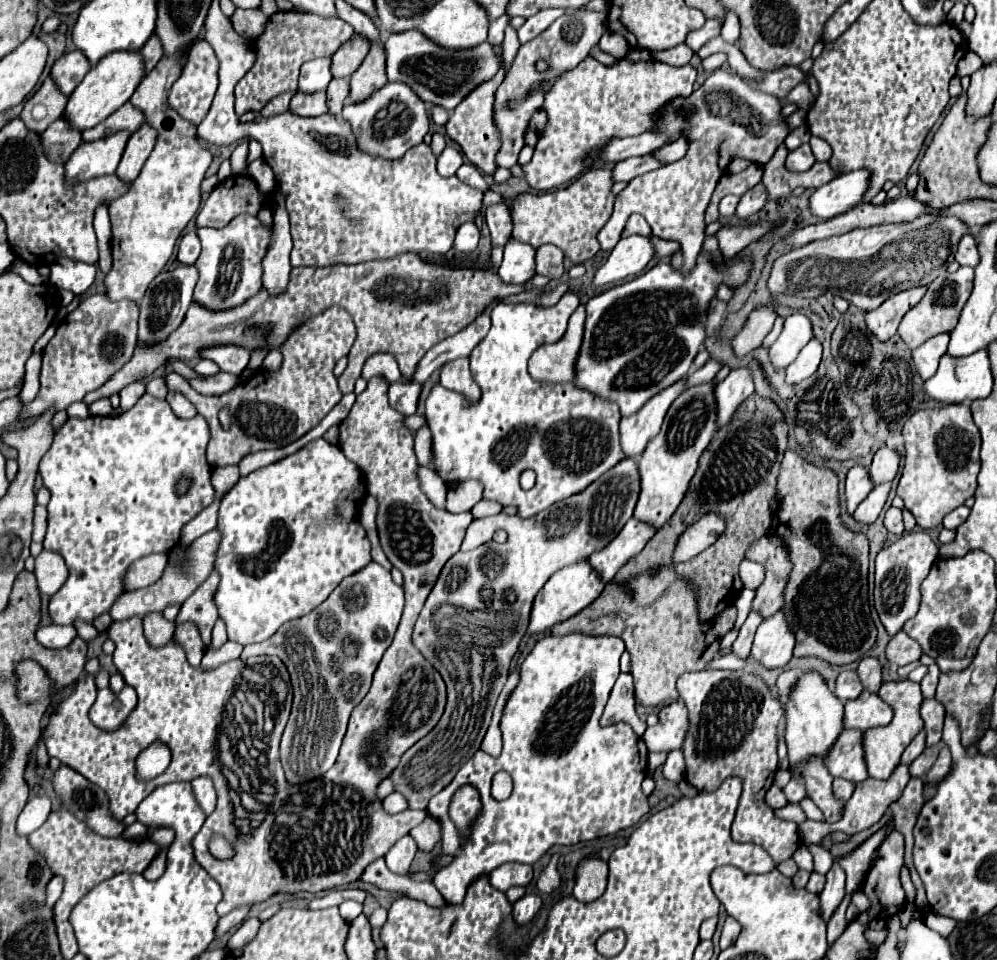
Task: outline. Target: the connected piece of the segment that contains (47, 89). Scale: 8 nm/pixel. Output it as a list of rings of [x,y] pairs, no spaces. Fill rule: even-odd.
[[[47,78],[43,82],[43,86],[25,102],[25,108],[21,112],[21,120],[25,122],[25,126],[31,132],[41,134],[57,118],[61,118],[65,104],[67,104],[67,98],[55,88],[51,78]]]

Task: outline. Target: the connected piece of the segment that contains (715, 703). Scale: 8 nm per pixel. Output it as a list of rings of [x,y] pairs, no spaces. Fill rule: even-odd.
[[[739,670],[689,672],[679,676],[677,690],[689,710],[689,732],[683,742],[685,780],[699,792],[713,792],[725,778],[741,778],[743,792],[731,828],[733,840],[759,844],[775,864],[789,860],[801,844],[797,824],[779,820],[765,804],[765,792],[771,788],[777,772],[779,724],[783,720],[781,702],[771,696],[759,676]]]

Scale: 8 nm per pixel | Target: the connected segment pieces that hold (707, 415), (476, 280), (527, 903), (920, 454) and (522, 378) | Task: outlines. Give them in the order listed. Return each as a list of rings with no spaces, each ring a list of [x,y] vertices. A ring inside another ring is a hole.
[[[713,382],[693,386],[683,390],[671,408],[665,414],[661,432],[649,442],[639,460],[639,476],[641,476],[641,492],[633,512],[633,518],[645,520],[645,524],[653,524],[653,528],[661,528],[675,512],[679,502],[683,500],[689,480],[697,470],[697,460],[715,430],[715,400],[713,400]]]
[[[399,254],[391,260],[381,260],[381,262],[363,262],[363,264],[343,264],[343,266],[333,266],[333,268],[293,268],[289,274],[289,288],[281,292],[281,296],[267,296],[263,298],[251,298],[247,304],[241,304],[241,308],[229,308],[229,312],[209,312],[209,308],[201,308],[199,304],[191,304],[189,312],[183,320],[183,324],[159,346],[140,346],[138,343],[135,348],[133,358],[117,372],[105,386],[101,386],[95,392],[89,392],[85,396],[85,402],[91,404],[97,398],[111,396],[119,392],[123,386],[137,382],[145,376],[151,376],[155,368],[159,368],[165,360],[197,360],[197,352],[201,348],[209,348],[209,344],[241,344],[241,348],[247,348],[253,352],[253,348],[269,348],[269,350],[279,350],[285,340],[293,334],[293,328],[301,326],[301,320],[309,320],[321,312],[325,312],[331,306],[347,308],[351,314],[355,328],[357,328],[357,338],[351,346],[349,352],[349,364],[347,364],[347,374],[341,374],[337,378],[339,390],[343,394],[353,392],[355,380],[361,376],[361,368],[365,360],[377,352],[389,352],[395,356],[401,372],[405,376],[411,376],[417,362],[421,356],[439,344],[441,340],[461,332],[467,328],[481,312],[487,310],[487,306],[495,304],[497,300],[523,292],[525,286],[507,286],[503,284],[495,270],[463,270],[463,268],[449,268],[449,266],[437,266],[437,264],[427,264],[423,262],[417,254]]]
[[[525,894],[513,904],[513,918],[517,924],[527,924],[541,908],[541,898],[537,894]]]
[[[947,404],[941,408],[917,410],[905,422],[903,438],[905,438],[905,466],[901,472],[899,486],[897,486],[897,496],[901,496],[905,502],[905,508],[911,510],[911,514],[917,520],[917,526],[925,530],[935,528],[953,508],[961,506],[967,498],[975,494],[977,474],[979,474],[979,464],[981,464],[979,462],[979,446],[981,446],[979,428],[975,426],[971,418],[971,408],[967,404]]]
[[[567,292],[561,300],[551,308],[539,308],[533,304],[503,304],[497,302],[491,310],[491,330],[471,352],[471,374],[473,380],[481,388],[481,400],[475,406],[467,406],[467,402],[435,384],[425,402],[425,416],[433,434],[431,442],[431,466],[433,472],[449,486],[457,488],[457,484],[465,480],[477,480],[483,484],[483,500],[499,502],[501,506],[515,506],[517,516],[531,518],[551,504],[581,492],[599,476],[603,476],[609,468],[613,468],[619,460],[623,460],[621,444],[619,444],[619,410],[615,404],[609,404],[585,390],[579,390],[573,382],[567,384],[549,384],[535,382],[527,372],[527,362],[531,354],[543,346],[557,342],[567,328],[569,316],[579,306],[579,296]],[[523,470],[535,470],[537,482],[531,490],[523,490],[519,486],[519,474]]]

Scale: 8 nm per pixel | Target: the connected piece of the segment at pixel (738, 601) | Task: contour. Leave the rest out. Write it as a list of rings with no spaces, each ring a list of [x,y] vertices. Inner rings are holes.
[[[744,588],[738,593],[737,596],[738,597],[736,597],[733,602],[733,604],[737,608],[737,619],[734,624],[733,630],[739,629],[747,619],[747,616],[749,615],[749,612],[751,610],[755,592],[753,590]]]

